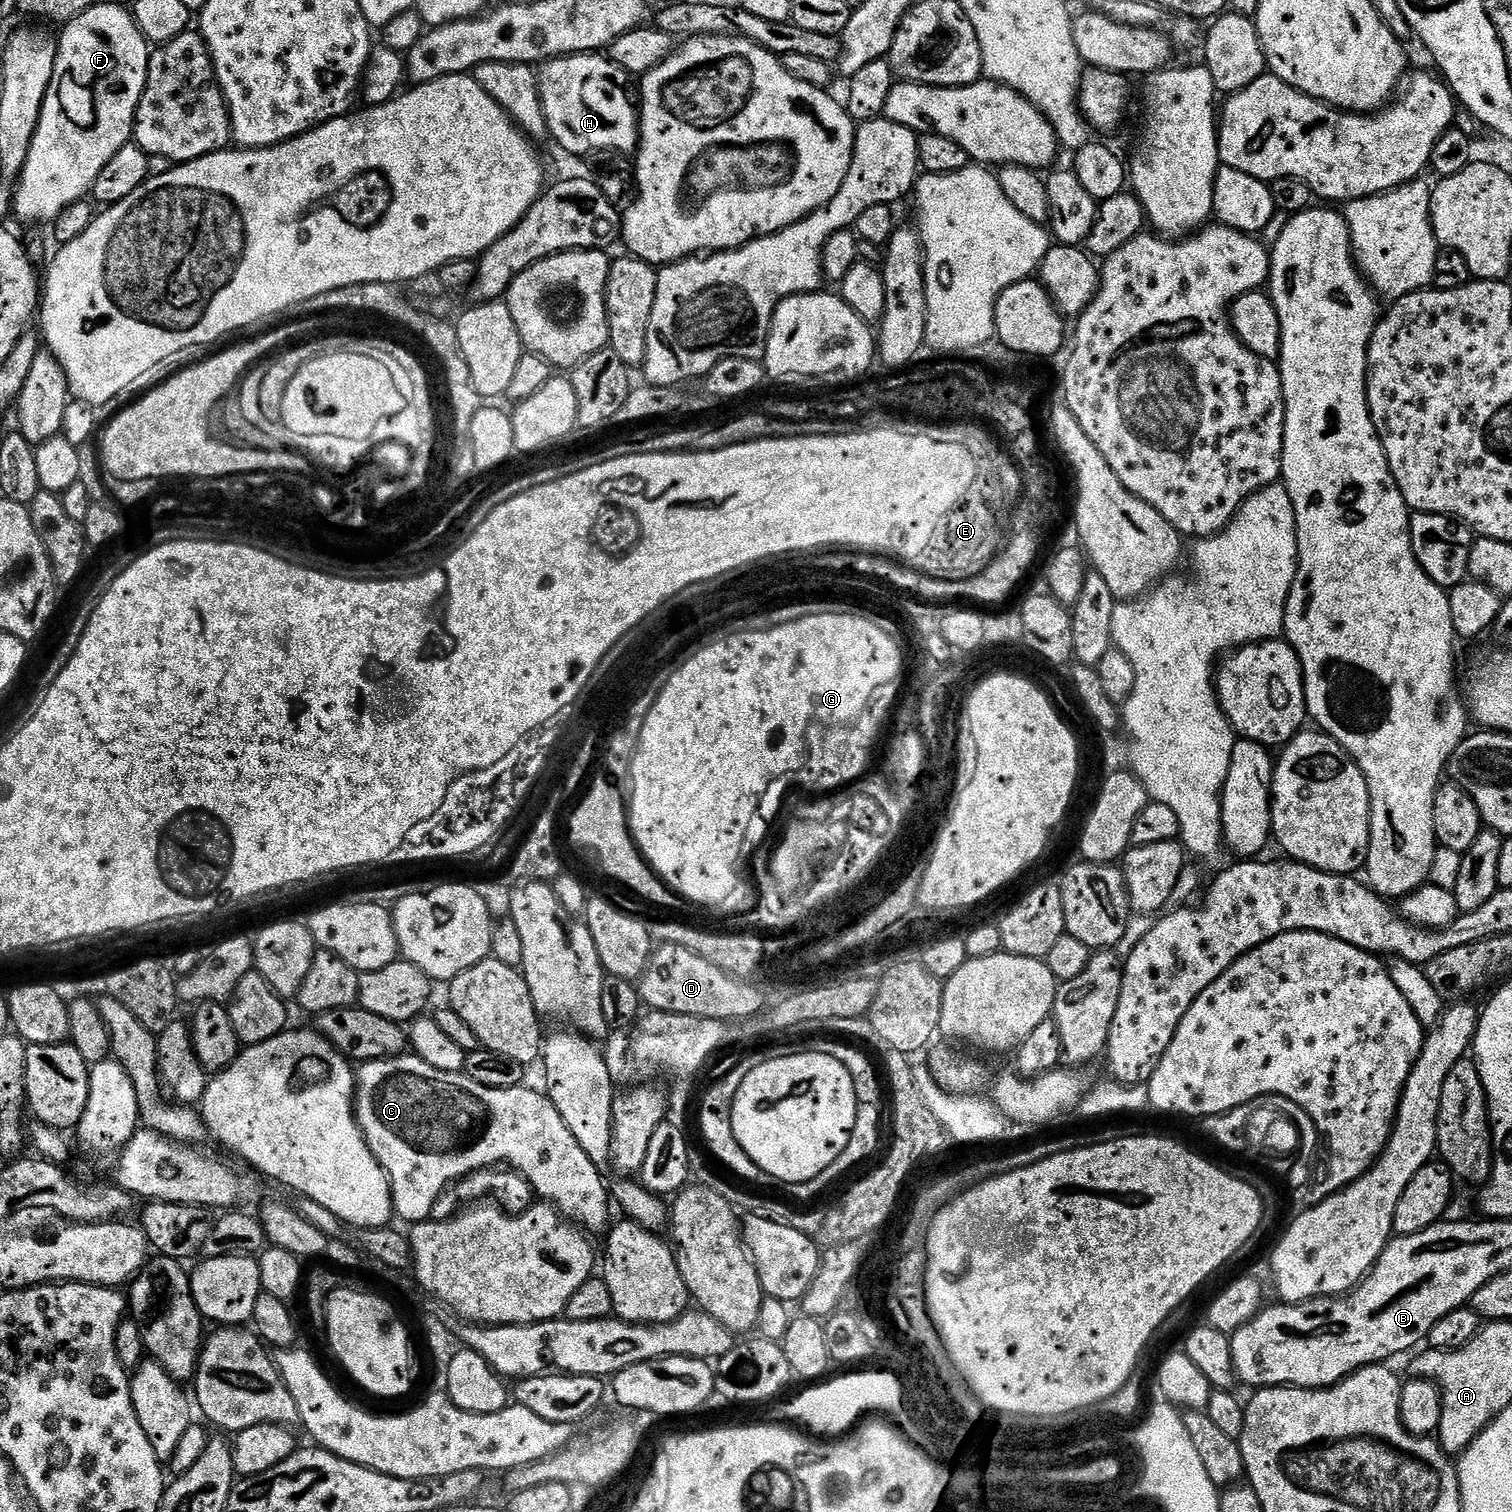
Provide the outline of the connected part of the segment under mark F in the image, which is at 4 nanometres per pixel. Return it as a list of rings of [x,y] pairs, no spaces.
[[[96,2],[73,20],[67,21],[63,28],[64,33],[58,36],[54,78],[44,95],[30,154],[14,189],[14,216],[32,224],[28,226],[40,226],[43,220],[56,221],[66,206],[85,199],[91,193],[106,162],[110,162],[110,158],[114,158],[114,154],[118,154],[118,150],[133,139],[132,127],[136,125],[138,102],[146,86],[150,45],[138,30],[129,9]]]

